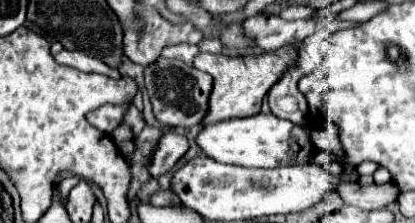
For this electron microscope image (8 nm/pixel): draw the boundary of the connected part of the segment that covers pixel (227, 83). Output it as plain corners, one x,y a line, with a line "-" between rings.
283,49
283,53
261,53
261,55
247,55
247,57
199,53
193,61
193,67
213,77
209,109
201,125
211,125
211,123
219,123
225,119
235,119
235,117
257,115
261,111
265,93
271,89
271,85
275,85
281,79
283,71
295,65
295,59
297,59
297,51
291,53
291,49

